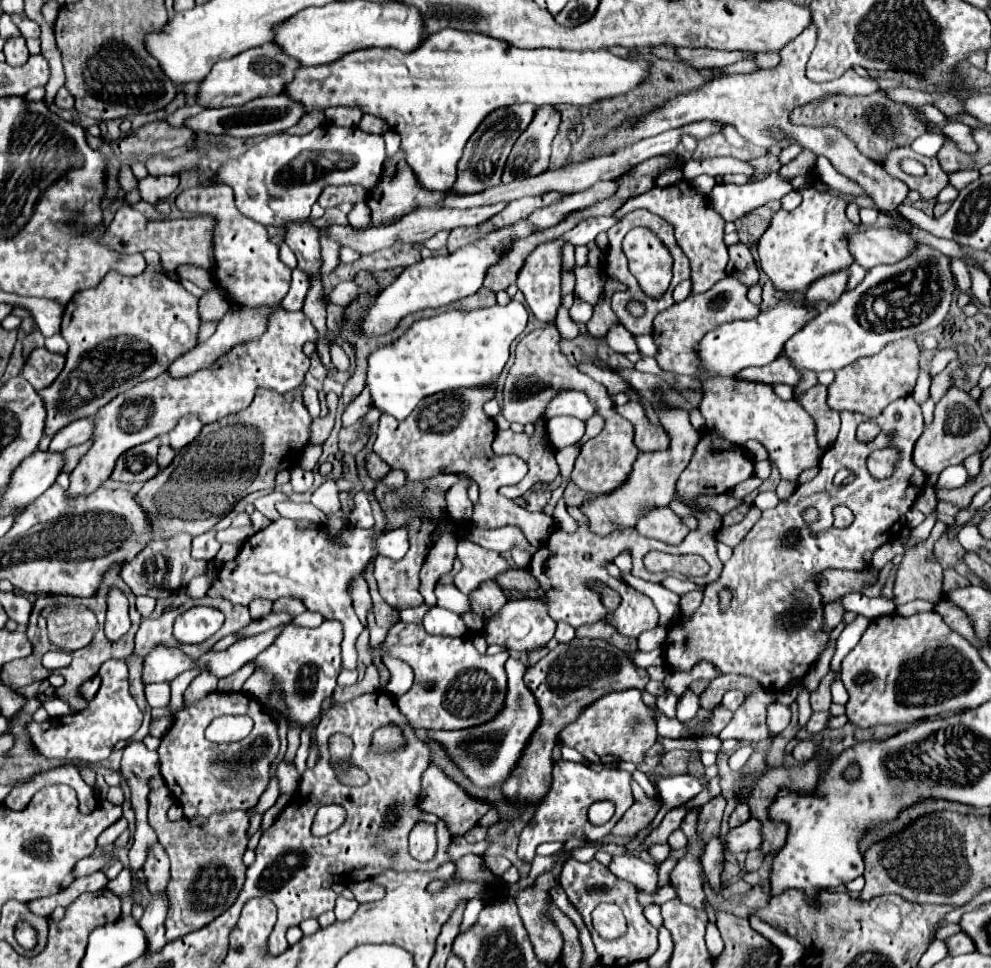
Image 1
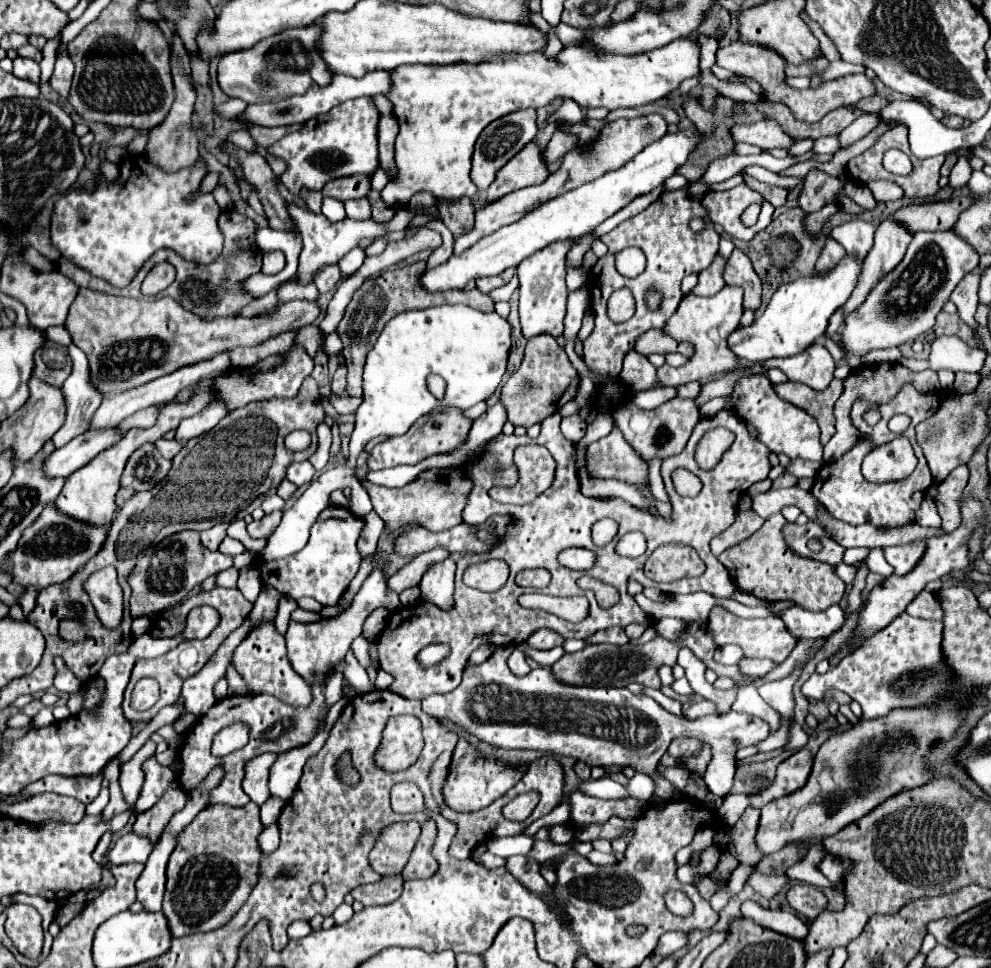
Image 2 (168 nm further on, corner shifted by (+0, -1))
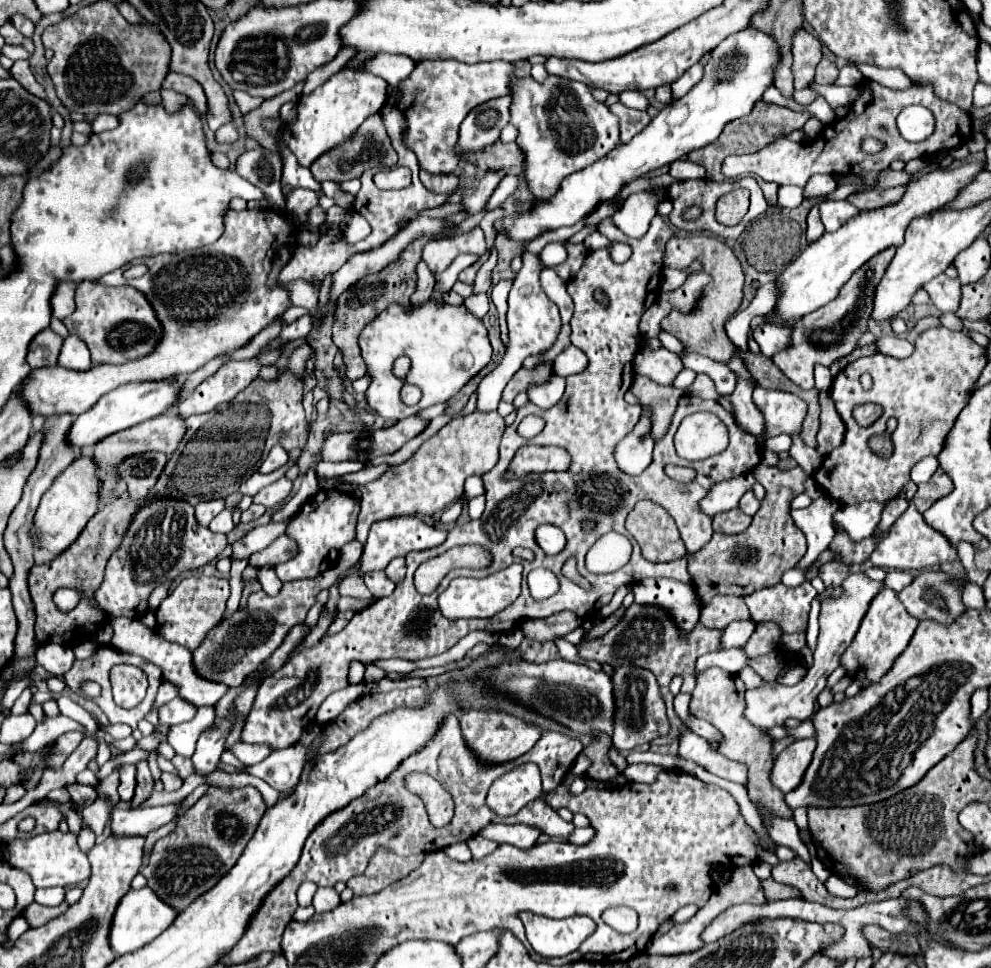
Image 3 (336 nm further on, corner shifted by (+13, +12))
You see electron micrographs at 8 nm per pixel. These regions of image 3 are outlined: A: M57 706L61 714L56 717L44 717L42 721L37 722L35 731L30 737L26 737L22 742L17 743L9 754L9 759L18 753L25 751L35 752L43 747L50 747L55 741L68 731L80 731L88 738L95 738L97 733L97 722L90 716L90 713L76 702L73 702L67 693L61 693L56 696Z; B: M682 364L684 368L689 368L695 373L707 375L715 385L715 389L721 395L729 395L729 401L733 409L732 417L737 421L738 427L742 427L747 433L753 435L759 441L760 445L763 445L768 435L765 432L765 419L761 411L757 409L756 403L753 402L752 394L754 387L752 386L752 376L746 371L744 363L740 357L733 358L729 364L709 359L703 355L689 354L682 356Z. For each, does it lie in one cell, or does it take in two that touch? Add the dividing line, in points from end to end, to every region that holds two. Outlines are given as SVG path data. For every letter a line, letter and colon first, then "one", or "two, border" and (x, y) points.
A: two, border (60, 714), (76, 720), (84, 729), (85, 734)
B: two, border (728, 364), (737, 375), (737, 381), (732, 391), (727, 394)

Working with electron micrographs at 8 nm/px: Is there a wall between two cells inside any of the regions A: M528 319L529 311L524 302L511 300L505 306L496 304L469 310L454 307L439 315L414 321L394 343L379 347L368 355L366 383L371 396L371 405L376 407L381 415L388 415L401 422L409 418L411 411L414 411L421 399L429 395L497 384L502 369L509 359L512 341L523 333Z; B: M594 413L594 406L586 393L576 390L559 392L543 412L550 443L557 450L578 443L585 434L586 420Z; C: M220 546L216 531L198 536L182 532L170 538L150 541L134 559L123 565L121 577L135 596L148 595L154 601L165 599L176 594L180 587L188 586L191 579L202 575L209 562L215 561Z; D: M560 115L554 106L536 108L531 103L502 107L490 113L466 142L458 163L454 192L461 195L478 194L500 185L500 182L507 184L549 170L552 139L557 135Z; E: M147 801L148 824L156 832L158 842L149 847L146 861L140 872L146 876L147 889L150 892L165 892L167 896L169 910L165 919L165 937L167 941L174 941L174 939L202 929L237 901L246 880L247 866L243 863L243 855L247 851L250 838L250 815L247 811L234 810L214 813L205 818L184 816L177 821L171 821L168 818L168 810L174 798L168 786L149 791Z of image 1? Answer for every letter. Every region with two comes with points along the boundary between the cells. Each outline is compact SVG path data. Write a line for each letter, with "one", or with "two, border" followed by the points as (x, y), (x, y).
A: one
B: two, border (546, 421), (558, 415), (574, 416), (585, 421)
C: two, border (193, 536), (190, 553), (195, 558), (209, 561)
D: two, border (537, 108), (526, 128), (511, 146), (505, 160), (504, 170), (501, 173), (501, 181)
E: two, border (158, 841), (168, 859), (169, 878), (165, 891)

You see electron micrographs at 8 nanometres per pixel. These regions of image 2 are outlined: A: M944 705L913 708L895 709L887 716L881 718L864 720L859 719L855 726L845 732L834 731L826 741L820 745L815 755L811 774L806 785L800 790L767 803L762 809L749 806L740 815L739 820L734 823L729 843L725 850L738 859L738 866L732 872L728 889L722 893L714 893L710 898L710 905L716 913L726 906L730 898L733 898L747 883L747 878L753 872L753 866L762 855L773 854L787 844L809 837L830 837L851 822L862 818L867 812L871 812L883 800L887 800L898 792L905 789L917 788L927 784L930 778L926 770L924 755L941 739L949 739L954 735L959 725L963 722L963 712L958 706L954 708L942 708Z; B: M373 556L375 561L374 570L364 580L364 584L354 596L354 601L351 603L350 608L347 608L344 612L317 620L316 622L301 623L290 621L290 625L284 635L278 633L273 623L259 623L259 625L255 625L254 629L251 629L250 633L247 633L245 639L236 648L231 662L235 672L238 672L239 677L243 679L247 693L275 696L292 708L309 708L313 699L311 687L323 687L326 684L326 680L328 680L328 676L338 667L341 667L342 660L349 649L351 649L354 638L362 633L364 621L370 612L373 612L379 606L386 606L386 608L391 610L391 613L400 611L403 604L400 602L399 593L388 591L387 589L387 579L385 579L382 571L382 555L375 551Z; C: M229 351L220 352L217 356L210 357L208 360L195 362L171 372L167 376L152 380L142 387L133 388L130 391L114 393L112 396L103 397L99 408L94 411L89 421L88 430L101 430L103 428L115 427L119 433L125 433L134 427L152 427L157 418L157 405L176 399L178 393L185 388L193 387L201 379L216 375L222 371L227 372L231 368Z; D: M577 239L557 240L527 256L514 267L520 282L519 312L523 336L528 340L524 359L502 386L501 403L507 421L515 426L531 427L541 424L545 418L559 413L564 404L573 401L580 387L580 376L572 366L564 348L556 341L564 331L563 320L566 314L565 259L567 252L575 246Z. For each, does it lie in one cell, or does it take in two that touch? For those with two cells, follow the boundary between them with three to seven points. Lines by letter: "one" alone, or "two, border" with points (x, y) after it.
A: two, border (761, 809), (754, 833), (754, 843), (762, 854)
B: two, border (283, 635), (286, 659), (290, 666), (311, 686)
C: two, border (155, 406), (152, 404), (128, 415), (115, 427)
D: two, border (556, 337), (550, 333), (539, 333), (527, 339)

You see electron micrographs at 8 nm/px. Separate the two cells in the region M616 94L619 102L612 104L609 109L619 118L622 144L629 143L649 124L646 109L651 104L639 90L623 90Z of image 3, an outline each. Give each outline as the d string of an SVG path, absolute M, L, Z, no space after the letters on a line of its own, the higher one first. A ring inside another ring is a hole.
M623 90L623 92L616 93L619 97L619 102L624 103L626 107L646 111L647 107L651 105L649 100L639 92L639 90Z
M614 103L609 109L619 118L622 144L629 143L650 122L650 117L648 117L646 111L626 107L624 103Z

